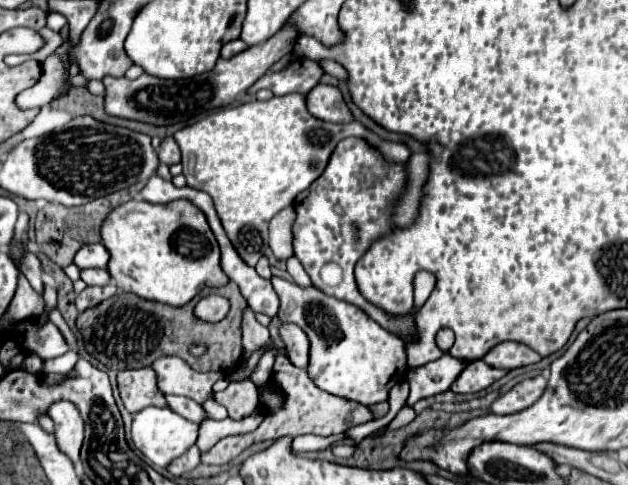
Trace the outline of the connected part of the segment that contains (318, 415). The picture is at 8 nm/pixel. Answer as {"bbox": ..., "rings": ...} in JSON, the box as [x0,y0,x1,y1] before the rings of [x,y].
{"bbox":[200,355,372,465],"rings":[[[276,355],[276,361],[274,361],[274,373],[272,373],[272,379],[270,379],[270,385],[272,389],[278,389],[284,397],[284,405],[276,411],[268,411],[264,405],[260,405],[262,409],[262,415],[264,415],[264,421],[254,429],[254,431],[240,435],[230,435],[225,437],[222,441],[218,441],[210,451],[206,453],[200,453],[200,461],[206,463],[206,465],[224,465],[224,463],[230,463],[236,455],[240,455],[244,449],[248,449],[250,445],[254,443],[260,443],[260,441],[268,441],[268,439],[280,439],[284,435],[288,437],[296,437],[296,435],[322,435],[322,437],[328,437],[328,435],[338,435],[338,433],[344,433],[346,429],[358,425],[358,423],[366,423],[372,419],[372,413],[368,407],[364,405],[358,405],[354,401],[348,401],[348,399],[340,399],[340,397],[334,397],[322,389],[318,389],[314,385],[314,381],[308,377],[308,373],[304,369],[298,369],[294,367],[288,357],[284,355]]]}

